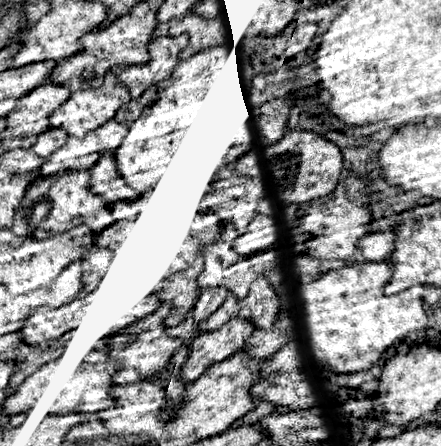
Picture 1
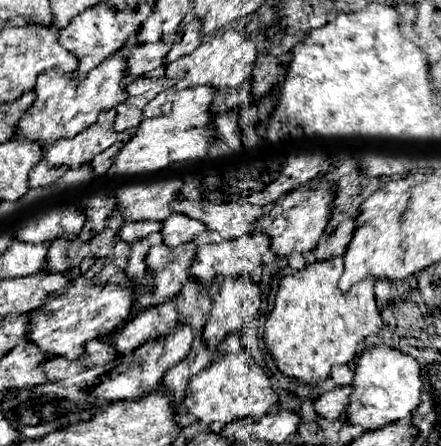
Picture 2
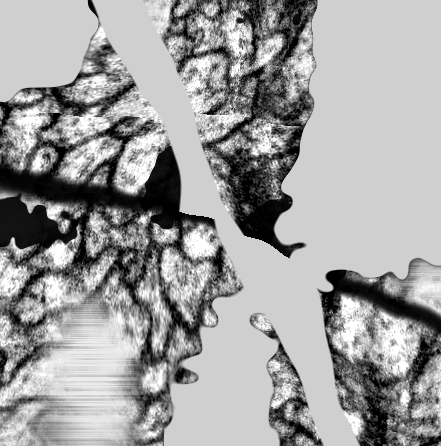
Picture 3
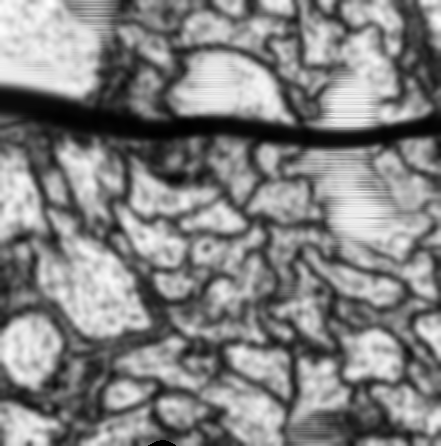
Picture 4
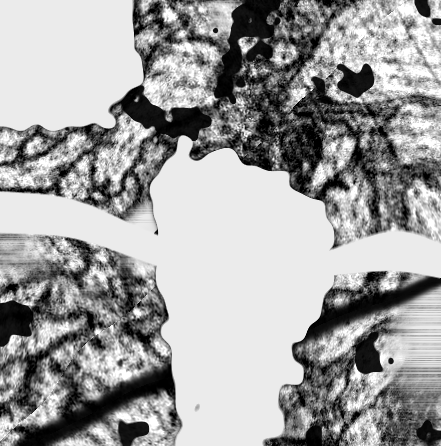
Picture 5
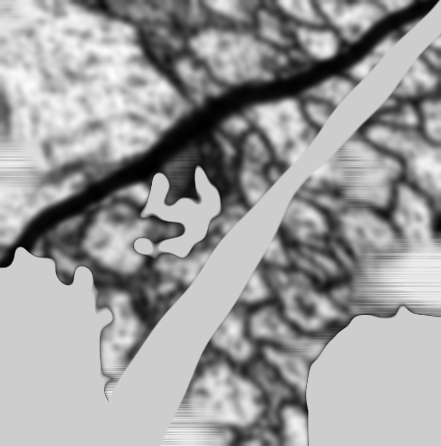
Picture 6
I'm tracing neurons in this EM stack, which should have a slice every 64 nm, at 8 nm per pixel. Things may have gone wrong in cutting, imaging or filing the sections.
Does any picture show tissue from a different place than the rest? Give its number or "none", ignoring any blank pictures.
none

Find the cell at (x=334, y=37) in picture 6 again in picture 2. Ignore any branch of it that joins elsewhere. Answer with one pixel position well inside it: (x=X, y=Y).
(x=150, y=57)

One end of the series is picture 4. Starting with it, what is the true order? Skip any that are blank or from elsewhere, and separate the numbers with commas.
4, 1, 3, 5, 2, 6

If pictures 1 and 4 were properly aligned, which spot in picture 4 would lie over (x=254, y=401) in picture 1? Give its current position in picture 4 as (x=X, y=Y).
(x=229, y=426)

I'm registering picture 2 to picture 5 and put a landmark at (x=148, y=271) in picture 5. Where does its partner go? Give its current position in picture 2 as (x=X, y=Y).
(x=149, y=194)

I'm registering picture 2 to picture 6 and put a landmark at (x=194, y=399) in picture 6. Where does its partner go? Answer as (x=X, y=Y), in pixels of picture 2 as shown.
(x=257, y=393)

